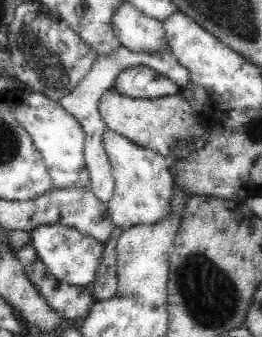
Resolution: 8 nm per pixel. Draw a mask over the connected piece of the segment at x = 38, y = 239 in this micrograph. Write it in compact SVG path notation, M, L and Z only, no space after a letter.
M43 225L31 232L31 240L37 256L42 260L48 272L52 273L62 284L92 286L100 261L103 256L103 243L97 242L89 235L64 225Z

